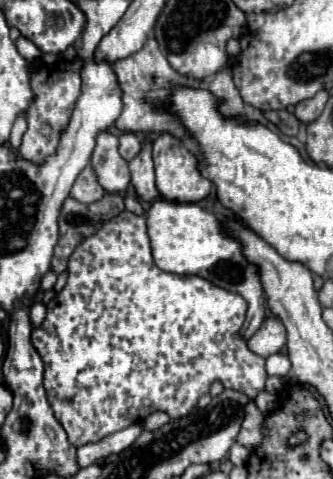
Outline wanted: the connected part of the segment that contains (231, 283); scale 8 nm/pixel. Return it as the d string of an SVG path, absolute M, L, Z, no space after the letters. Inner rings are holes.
M158 199L152 203L146 215L146 225L156 265L162 271L178 275L198 275L222 289L242 295L248 303L242 337L248 339L254 335L264 319L264 289L260 283L260 273L258 267L244 257L242 243L228 235L224 223L214 213L202 209L196 203L170 203Z

